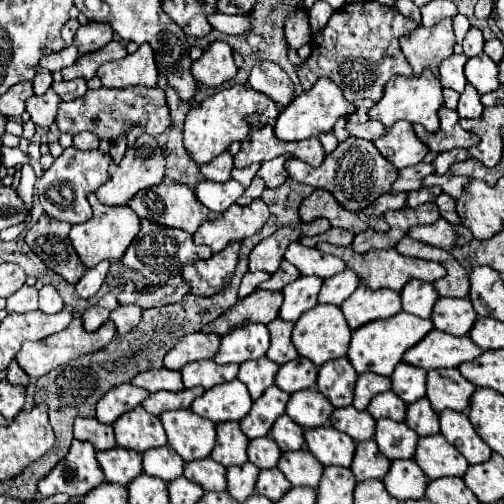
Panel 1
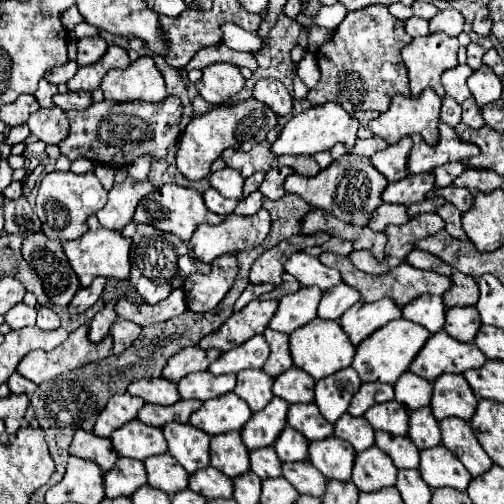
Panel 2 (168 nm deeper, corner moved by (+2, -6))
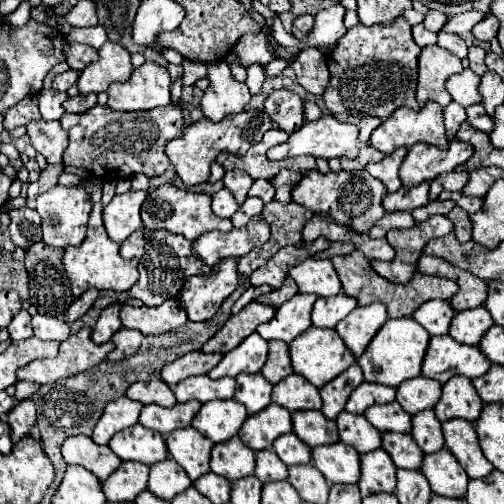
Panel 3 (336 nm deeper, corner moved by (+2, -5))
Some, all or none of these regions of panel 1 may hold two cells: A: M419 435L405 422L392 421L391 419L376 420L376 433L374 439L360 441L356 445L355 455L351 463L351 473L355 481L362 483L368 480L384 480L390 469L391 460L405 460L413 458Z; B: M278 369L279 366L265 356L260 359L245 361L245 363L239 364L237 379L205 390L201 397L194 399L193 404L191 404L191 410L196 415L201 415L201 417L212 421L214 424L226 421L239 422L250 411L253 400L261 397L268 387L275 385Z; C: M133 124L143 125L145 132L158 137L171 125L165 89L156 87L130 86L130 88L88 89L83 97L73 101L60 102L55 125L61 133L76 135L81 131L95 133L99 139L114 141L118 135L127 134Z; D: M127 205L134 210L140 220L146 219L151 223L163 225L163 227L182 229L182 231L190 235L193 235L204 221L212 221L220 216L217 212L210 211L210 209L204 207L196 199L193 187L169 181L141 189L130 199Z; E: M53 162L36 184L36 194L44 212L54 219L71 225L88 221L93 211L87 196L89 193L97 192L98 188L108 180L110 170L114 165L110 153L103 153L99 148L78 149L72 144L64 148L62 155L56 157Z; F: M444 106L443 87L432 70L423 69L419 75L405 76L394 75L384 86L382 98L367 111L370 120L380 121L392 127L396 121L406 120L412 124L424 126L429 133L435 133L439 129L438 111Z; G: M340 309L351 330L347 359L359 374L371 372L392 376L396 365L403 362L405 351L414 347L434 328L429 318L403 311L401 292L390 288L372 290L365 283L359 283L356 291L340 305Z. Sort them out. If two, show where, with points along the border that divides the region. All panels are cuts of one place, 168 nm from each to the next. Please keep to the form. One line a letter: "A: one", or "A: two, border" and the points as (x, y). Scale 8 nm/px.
A: two, border (374, 439), (378, 450), (390, 460)
B: two, border (237, 377), (246, 388), (253, 399)
C: one
D: one
E: one
F: one
G: two, border (402, 310), (386, 318), (369, 320), (351, 330)

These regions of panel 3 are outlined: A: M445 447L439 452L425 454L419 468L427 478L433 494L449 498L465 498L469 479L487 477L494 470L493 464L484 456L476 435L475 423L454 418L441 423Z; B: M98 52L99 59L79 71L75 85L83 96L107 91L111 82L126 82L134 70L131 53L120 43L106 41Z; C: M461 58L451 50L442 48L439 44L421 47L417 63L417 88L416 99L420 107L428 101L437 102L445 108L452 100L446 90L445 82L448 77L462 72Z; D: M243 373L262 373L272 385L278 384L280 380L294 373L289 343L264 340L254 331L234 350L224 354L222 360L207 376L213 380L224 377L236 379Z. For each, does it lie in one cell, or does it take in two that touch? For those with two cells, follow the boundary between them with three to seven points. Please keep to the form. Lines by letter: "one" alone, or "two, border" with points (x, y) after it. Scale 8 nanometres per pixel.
A: two, border (445, 446), (458, 462), (469, 478)
B: one
C: one
D: two, border (268, 341), (267, 357), (261, 367), (261, 372)

